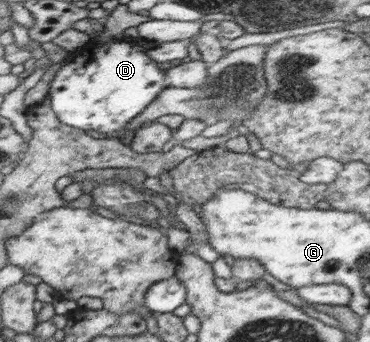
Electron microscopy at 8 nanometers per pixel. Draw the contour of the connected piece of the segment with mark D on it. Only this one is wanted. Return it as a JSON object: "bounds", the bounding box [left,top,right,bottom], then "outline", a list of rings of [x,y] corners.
{"bounds":[48,39,168,138],"outline":[[[144,39],[109,43],[90,44],[84,49],[77,50],[75,59],[64,65],[57,71],[57,75],[51,82],[48,91],[51,98],[51,109],[58,120],[73,128],[84,131],[95,130],[101,132],[104,138],[121,138],[127,132],[128,125],[139,115],[151,102],[155,101],[158,94],[168,86],[164,71],[159,69],[157,62],[153,61],[146,52],[159,46],[157,43]]]}

